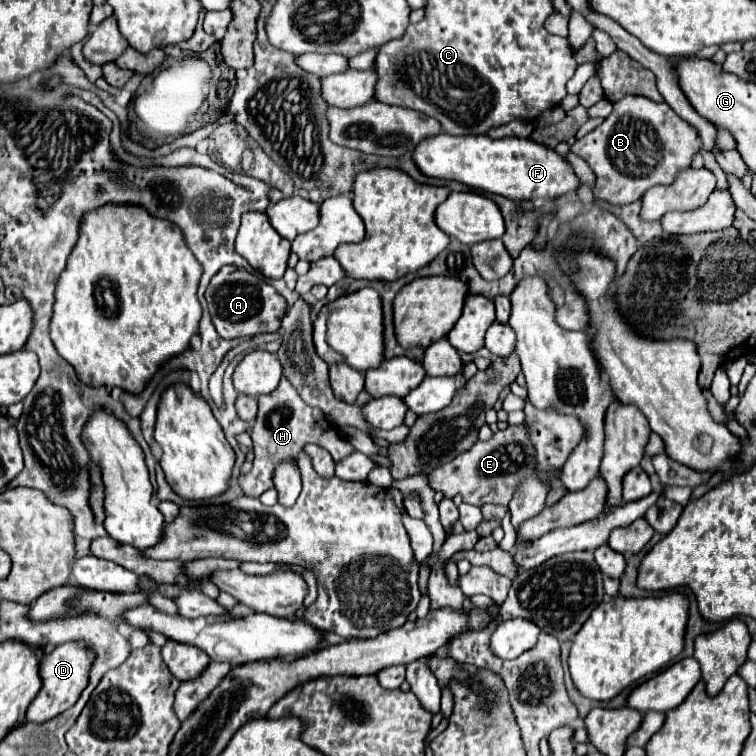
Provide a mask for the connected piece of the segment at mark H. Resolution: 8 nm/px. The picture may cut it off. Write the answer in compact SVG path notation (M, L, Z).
M285 377L281 379L279 387L273 393L259 397L259 413L251 429L251 439L253 439L253 453L255 453L253 469L247 475L239 477L239 485L243 493L251 497L259 497L263 491L273 489L275 487L273 473L275 473L275 467L279 467L279 461L283 459L297 461L299 451L307 443L315 443L327 449L335 463L343 461L343 457L355 451L355 447L341 435L341 431L319 409L309 407Z

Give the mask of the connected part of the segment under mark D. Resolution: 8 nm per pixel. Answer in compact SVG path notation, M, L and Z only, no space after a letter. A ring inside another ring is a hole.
M63 643L63 645L55 647L51 653L43 655L41 665L39 665L39 675L41 675L43 687L27 709L27 721L43 723L43 721L49 721L49 719L61 715L71 705L75 705L81 691L87 687L87 673L89 673L91 663L93 663L93 651L85 643Z

